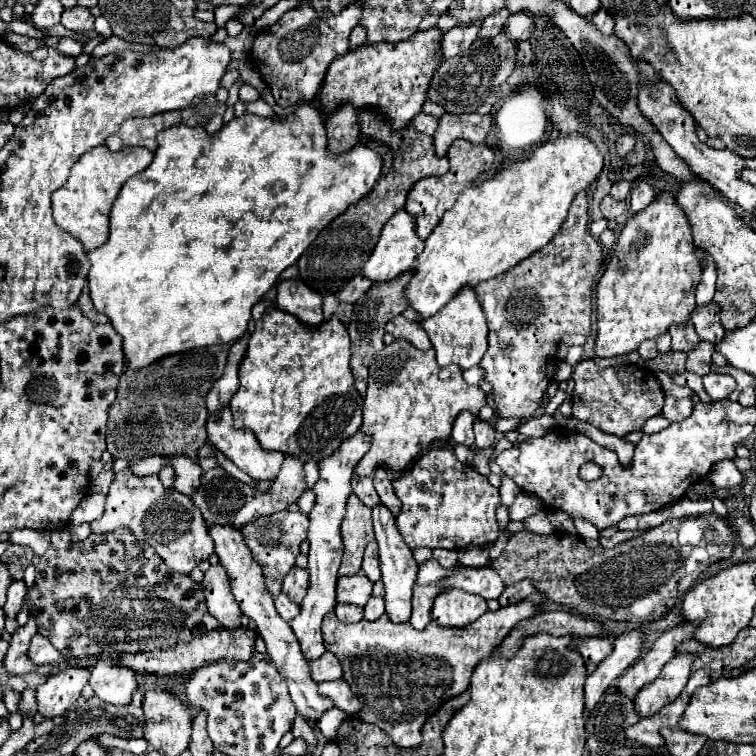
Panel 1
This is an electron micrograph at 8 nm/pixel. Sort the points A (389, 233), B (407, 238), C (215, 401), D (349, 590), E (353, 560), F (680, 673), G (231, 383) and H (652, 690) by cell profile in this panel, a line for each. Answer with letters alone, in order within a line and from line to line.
A B
C G
D
E
F H

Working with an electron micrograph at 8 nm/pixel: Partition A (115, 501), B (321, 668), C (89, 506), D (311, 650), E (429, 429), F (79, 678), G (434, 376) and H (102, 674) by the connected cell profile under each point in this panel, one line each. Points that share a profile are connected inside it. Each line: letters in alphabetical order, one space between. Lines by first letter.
A
B
C
D
E G
F
H

